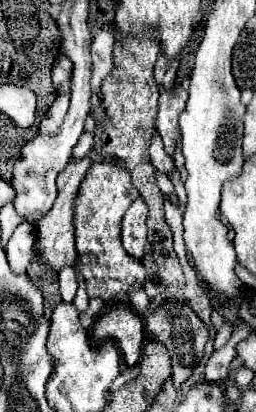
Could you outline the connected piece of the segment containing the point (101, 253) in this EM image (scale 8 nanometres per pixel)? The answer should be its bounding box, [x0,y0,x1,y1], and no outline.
[75,162,145,301]

